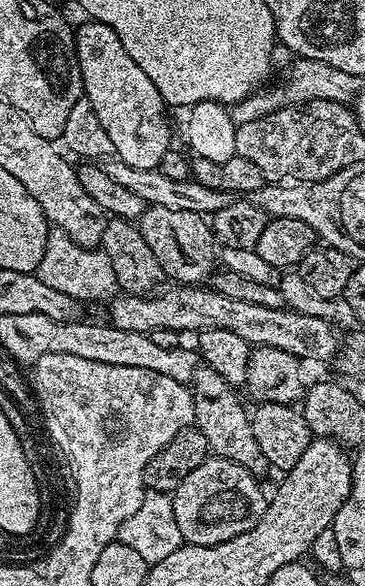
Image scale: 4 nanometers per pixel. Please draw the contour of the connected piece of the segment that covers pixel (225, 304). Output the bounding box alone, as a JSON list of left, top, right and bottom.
[108,285,340,361]

